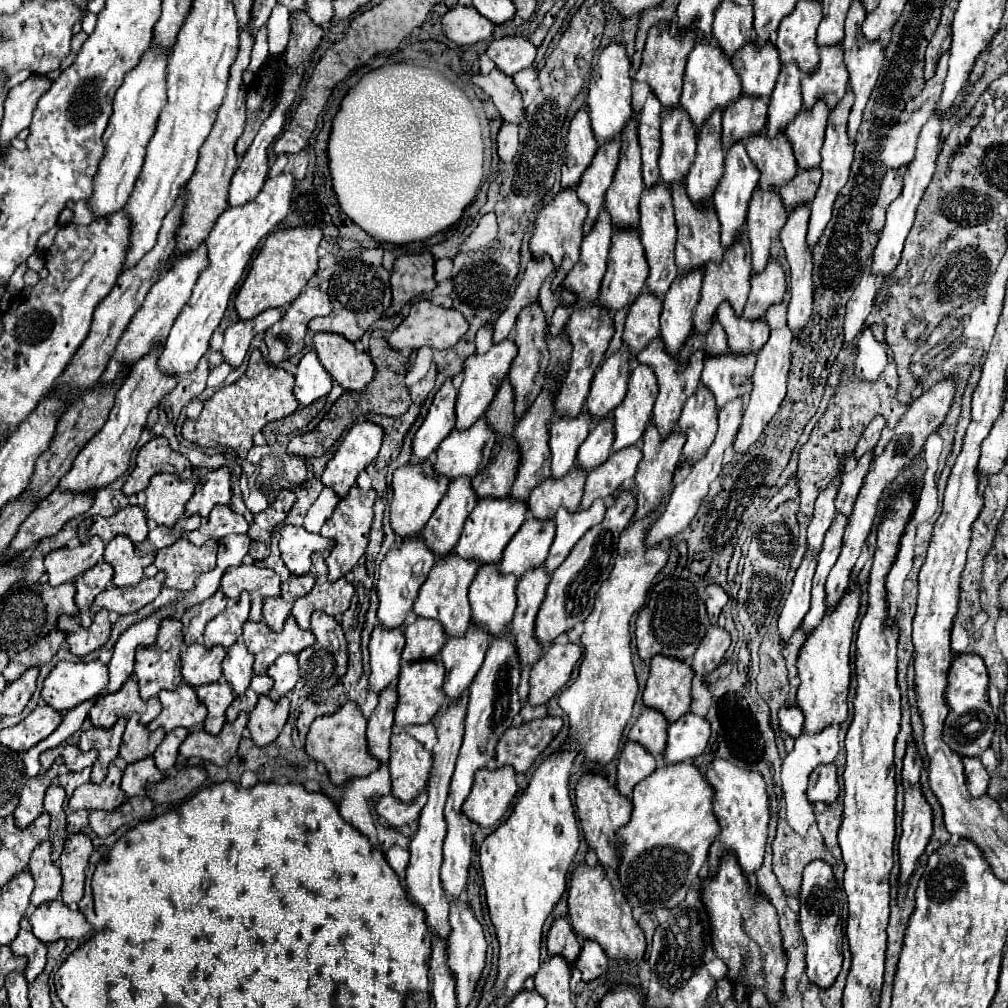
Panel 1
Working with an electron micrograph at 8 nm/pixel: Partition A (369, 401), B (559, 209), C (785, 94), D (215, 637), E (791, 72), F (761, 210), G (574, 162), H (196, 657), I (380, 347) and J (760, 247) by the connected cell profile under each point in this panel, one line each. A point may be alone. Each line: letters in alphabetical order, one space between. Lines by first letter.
A I
B
C E
D
F J
G
H

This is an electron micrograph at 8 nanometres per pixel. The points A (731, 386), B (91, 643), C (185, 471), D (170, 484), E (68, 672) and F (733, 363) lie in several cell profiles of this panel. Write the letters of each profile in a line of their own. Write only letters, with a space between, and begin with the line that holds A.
A F
B
C
D
E

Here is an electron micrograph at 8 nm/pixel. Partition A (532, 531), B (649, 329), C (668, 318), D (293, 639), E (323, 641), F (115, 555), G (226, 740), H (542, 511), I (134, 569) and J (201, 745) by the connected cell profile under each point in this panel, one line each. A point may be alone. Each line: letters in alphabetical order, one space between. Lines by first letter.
A
B
C
D
E
F I
G J
H

